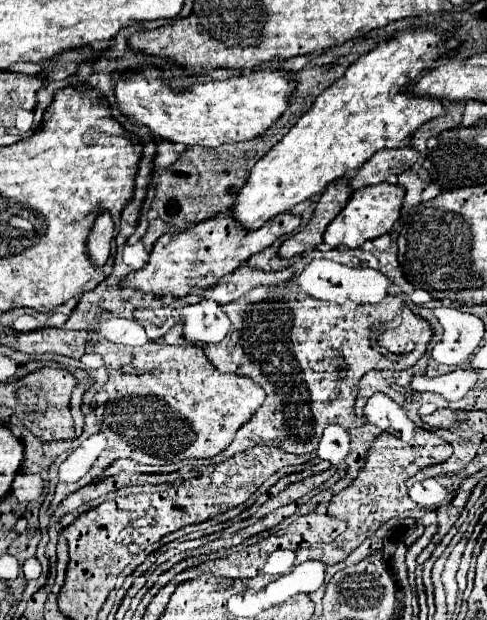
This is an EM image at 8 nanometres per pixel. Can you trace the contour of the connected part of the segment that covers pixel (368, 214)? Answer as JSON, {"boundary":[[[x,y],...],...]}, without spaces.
{"boundary":[[[388,182],[366,186],[356,192],[352,192],[348,204],[342,208],[342,212],[328,224],[324,232],[324,242],[332,248],[346,246],[346,248],[360,248],[366,240],[374,240],[382,234],[388,234],[396,218],[400,216],[400,206],[404,200],[404,188],[394,186]]]}

